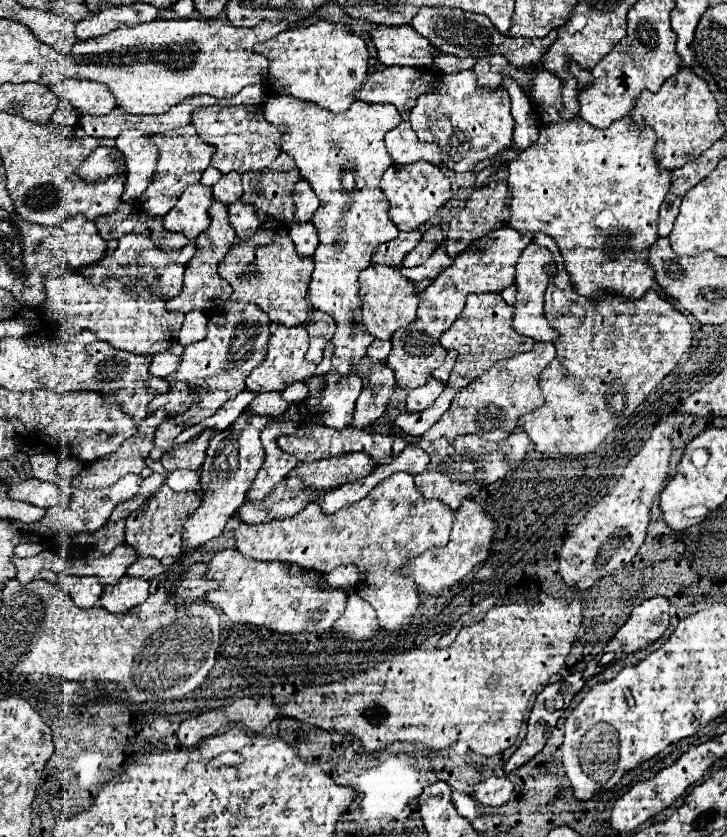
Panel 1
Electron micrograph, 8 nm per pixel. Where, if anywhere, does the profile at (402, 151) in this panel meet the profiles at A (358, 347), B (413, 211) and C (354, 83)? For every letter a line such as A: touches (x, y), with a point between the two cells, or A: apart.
A: touches (385, 143)
B: touches (417, 160)
C: apart

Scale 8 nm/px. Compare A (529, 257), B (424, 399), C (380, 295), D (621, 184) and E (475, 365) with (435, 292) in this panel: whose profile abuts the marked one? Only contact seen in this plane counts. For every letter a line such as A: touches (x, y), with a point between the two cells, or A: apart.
A: touches (516, 261)
B: touches (421, 385)
C: touches (412, 320)
D: touches (521, 231)
E: touches (461, 312)

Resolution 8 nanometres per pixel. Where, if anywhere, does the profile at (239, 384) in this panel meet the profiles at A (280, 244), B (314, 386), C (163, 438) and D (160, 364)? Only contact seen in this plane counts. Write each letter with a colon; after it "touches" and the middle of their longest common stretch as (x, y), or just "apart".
A: touches (256, 307)
B: apart
C: touches (180, 422)
D: touches (179, 363)

